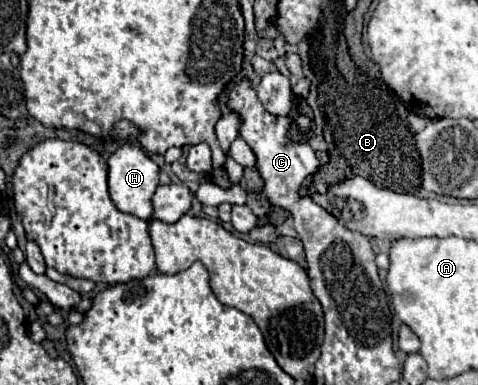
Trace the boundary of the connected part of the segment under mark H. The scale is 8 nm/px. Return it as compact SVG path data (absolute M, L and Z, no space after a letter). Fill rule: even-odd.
M125 141L109 159L109 195L115 207L143 221L151 219L151 199L159 187L159 167L153 163L137 141Z

